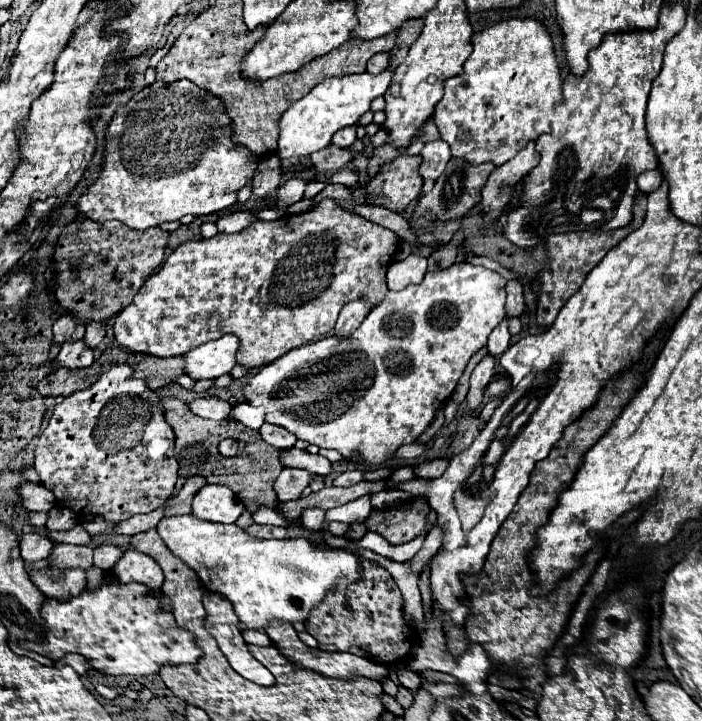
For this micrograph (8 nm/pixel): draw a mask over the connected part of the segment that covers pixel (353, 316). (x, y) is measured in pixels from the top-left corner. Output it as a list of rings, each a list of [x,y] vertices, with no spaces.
[[[358,300],[358,302],[350,302],[342,308],[340,316],[338,316],[338,322],[334,326],[334,336],[338,338],[348,338],[360,324],[362,320],[366,318],[366,314],[370,312],[370,304]]]

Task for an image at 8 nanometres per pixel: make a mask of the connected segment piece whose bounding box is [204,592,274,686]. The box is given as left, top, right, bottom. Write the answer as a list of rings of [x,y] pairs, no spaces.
[[[206,592],[204,594],[204,608],[206,608],[206,630],[216,638],[220,650],[228,658],[230,666],[244,678],[262,684],[272,686],[274,676],[262,668],[262,664],[248,652],[246,642],[242,640],[242,634],[238,630],[238,618],[234,616],[232,604],[218,594]]]

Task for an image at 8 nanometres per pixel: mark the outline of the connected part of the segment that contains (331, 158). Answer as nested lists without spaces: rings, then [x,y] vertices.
[[[328,144],[326,148],[314,152],[310,156],[310,160],[318,174],[328,174],[328,172],[336,172],[336,170],[348,166],[348,162],[352,162],[352,152],[350,152],[350,148],[340,148],[336,144]]]

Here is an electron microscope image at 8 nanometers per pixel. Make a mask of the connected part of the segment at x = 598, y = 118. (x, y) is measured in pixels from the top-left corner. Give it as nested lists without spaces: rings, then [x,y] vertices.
[[[680,2],[664,4],[656,28],[606,34],[602,38],[602,44],[588,52],[588,70],[582,76],[568,74],[562,81],[562,98],[556,100],[554,104],[552,130],[544,132],[549,134],[558,132],[558,134],[536,140],[540,162],[528,174],[530,180],[526,180],[526,196],[530,196],[534,204],[526,204],[526,208],[516,208],[510,216],[506,216],[504,234],[512,244],[520,248],[532,248],[544,242],[540,236],[548,236],[554,232],[564,232],[574,228],[614,230],[626,226],[632,220],[630,208],[638,192],[636,176],[644,170],[658,168],[658,158],[648,140],[646,120],[644,120],[650,84],[662,68],[664,46],[670,40],[670,36],[674,36],[682,28],[684,16],[686,16],[686,8]]]

